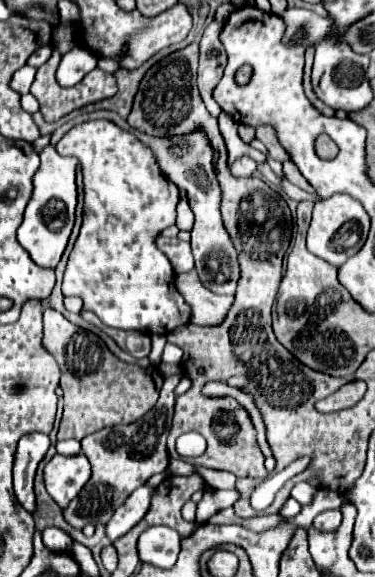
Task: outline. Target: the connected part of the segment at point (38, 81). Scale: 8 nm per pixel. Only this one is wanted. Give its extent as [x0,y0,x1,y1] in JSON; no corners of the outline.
[31,40,117,122]

